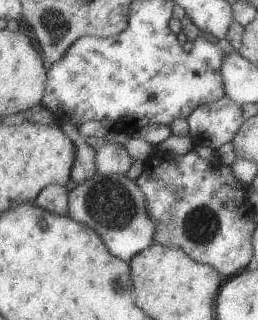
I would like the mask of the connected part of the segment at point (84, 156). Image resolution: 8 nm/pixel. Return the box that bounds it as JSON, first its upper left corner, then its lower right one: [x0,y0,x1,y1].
[61,124,96,183]

